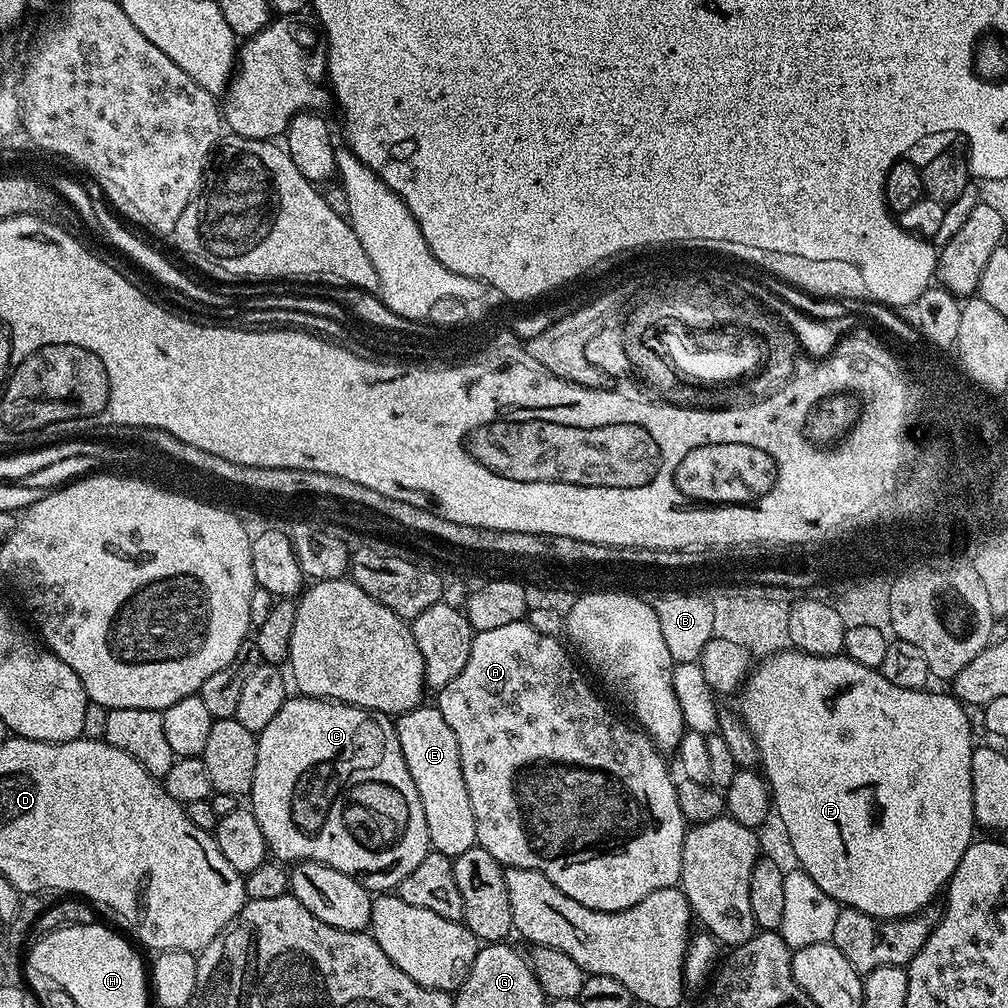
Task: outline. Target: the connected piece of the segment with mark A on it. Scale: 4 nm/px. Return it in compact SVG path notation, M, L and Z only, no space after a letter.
M527 619L519 620L518 622L509 622L507 626L498 626L494 630L482 630L481 632L475 633L472 638L472 645L470 646L470 662L466 662L462 674L458 674L458 678L454 678L454 682L449 682L445 688L439 689L437 696L440 697L434 700L434 704L435 707L439 708L442 718L446 718L446 723L450 726L450 730L454 730L454 738L458 738L458 754L462 762L462 778L466 778L466 790L470 793L470 806L474 806L477 845L486 850L490 850L490 854L494 854L496 861L502 865L510 868L538 870L543 876L550 878L550 882L554 882L554 886L558 886L558 890L562 890L562 894L574 898L574 902L582 902L582 906L590 906L594 910L602 910L603 912L626 910L630 906L642 902L642 898L654 894L654 890L675 888L680 883L682 846L684 845L686 821L678 806L676 780L674 776L668 773L668 764L664 761L667 760L665 753L656 747L655 742L648 736L648 733L645 732L643 728L637 726L635 723L629 722L627 719L625 719L626 721L619 720L619 718L604 705L603 698L588 685L587 678L576 669L576 664L572 661L571 654L559 644L560 642L561 641L555 636L547 636L546 634L540 634L538 630L534 630L534 626L530 626Z

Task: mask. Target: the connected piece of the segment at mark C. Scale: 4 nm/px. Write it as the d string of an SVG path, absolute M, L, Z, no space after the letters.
M293 695L284 701L282 710L274 714L266 726L266 730L258 733L256 741L258 762L254 766L254 782L250 793L250 807L254 818L258 818L258 826L262 826L262 834L268 843L269 853L280 862L299 862L301 860L317 860L334 870L342 870L342 874L350 874L372 894L384 894L395 889L397 884L410 874L410 870L418 867L418 862L426 858L430 851L428 831L426 830L426 814L422 810L422 802L418 798L418 790L414 786L414 778L410 778L410 770L406 766L406 758L402 758L402 746L398 742L396 725L391 715L383 712L369 712L356 704L342 704L339 700L320 700L317 696Z

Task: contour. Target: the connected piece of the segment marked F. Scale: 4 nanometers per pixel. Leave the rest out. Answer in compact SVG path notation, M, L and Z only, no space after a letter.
M795 650L777 651L776 655L769 659L761 659L755 665L754 671L749 675L748 681L752 684L764 684L764 688L756 688L756 692L749 692L741 687L738 693L740 705L738 711L744 718L744 722L754 742L756 748L760 751L759 767L762 769L762 775L768 781L768 790L772 794L772 806L775 815L780 815L780 824L784 827L784 832L788 835L788 844L792 847L792 852L796 855L795 863L804 869L806 874L810 874L810 878L814 878L814 882L818 882L818 886L822 886L822 890L826 890L826 894L830 894L830 898L834 898L837 904L858 910L867 916L877 916L879 920L902 920L906 916L915 916L923 913L924 908L936 895L941 895L942 889L947 885L948 879L954 874L954 870L958 870L958 862L962 862L962 854L966 854L966 846L970 846L974 839L974 833L977 831L978 825L976 815L974 814L974 794L972 793L972 749L974 747L974 737L970 729L966 714L964 713L965 705L961 704L955 696L944 692L932 692L933 690L906 690L902 686L894 686L894 682L890 682L880 672L878 668L870 666L862 666L862 662L854 662L850 657L843 654L838 656L828 656L828 662L836 664L836 686L840 686L840 696L844 700L844 694L848 696L846 700L850 700L846 706L846 712L850 716L850 720L854 722L852 728L852 754L846 754L840 758L840 768L836 766L828 766L828 768L810 768L810 774L804 774L808 770L808 766L800 768L802 762L792 762L790 756L790 726L786 726L786 722L774 722L774 702L770 700L768 704L768 696L774 696L774 692L768 692L768 688L772 688L772 684L780 684L784 686L784 680L822 680L824 672L820 670L822 666L826 666L826 656L811 656L805 652L797 652Z

